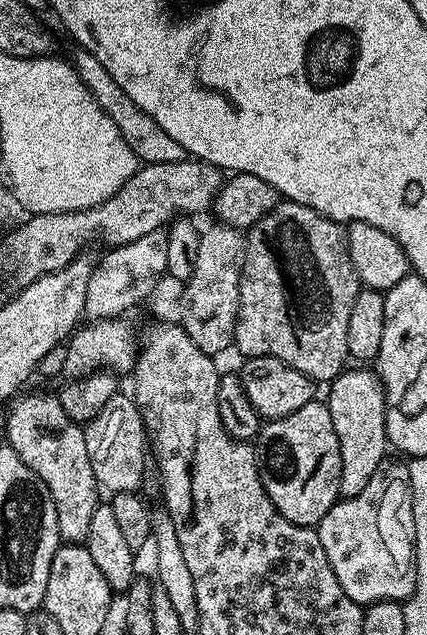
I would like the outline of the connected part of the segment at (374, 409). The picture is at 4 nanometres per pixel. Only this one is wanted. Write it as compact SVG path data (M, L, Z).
M370 368L343 369L329 383L330 398L325 399L332 416L332 428L336 428L336 440L340 440L340 495L342 498L356 496L372 480L372 472L387 461L386 440L386 387Z

